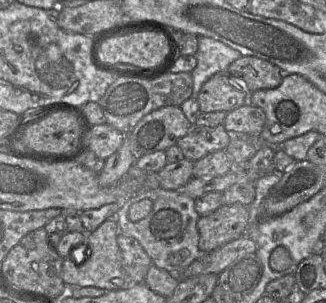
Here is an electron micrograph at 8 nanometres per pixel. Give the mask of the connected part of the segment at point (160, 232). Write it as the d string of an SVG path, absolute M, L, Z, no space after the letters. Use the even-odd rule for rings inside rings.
M159 187L140 191L129 199L124 199L114 219L118 224L119 233L135 238L151 258L153 265L170 274L178 275L201 255L198 248L197 221L199 217L200 215L195 210L194 199L178 190L165 190ZM144 199L152 202L152 211L142 220L131 222L128 219L130 207Z

